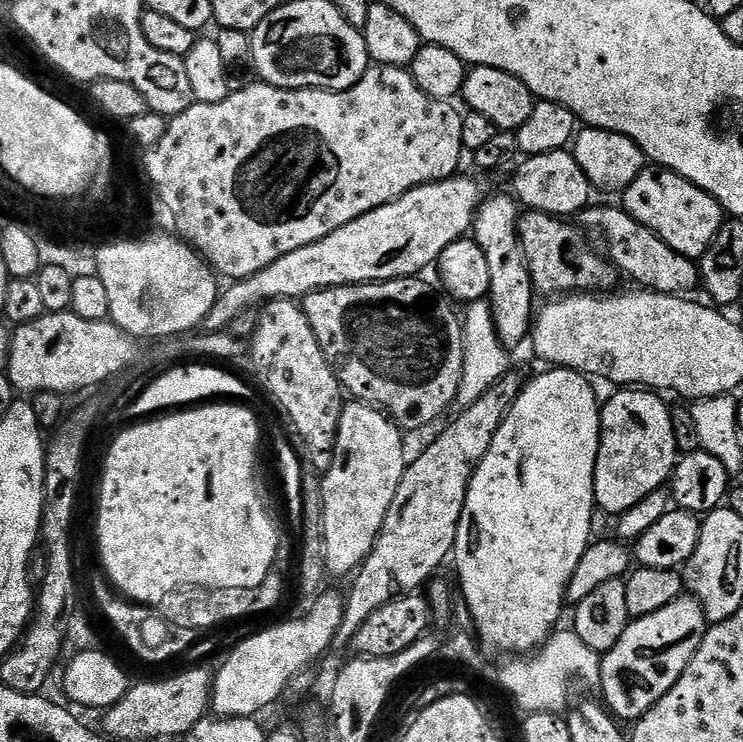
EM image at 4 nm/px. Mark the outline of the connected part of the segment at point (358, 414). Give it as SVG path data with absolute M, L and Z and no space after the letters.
M357 400L345 403L336 445L330 453L332 461L320 482L324 507L324 557L333 577L355 573L370 554L382 530L382 522L386 522L390 502L394 502L394 494L398 494L406 467L402 435L400 426L375 405Z

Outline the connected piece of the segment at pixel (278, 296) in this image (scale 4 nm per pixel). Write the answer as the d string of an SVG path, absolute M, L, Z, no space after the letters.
M457 174L449 180L439 180L433 184L423 184L390 202L386 206L378 206L362 218L354 218L354 222L346 222L334 234L322 238L318 242L310 242L310 246L302 246L302 250L290 250L282 258L270 262L262 270L244 280L233 280L228 289L217 295L214 306L208 311L202 328L205 333L223 332L229 326L235 325L236 320L247 308L255 309L270 300L291 300L309 296L320 288L340 288L343 284L375 284L381 280L402 280L416 278L421 275L423 268L437 263L440 255L456 240L463 240L473 231L476 214L482 201L480 184L471 180L465 174Z

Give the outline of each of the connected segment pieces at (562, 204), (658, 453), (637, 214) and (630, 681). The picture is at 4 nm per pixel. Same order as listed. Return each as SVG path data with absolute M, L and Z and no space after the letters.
M561 150L550 154L527 157L525 164L516 172L514 196L525 209L545 212L551 216L572 218L593 203L594 189L586 178L582 166L578 166L571 151Z
M628 386L603 401L600 410L600 449L594 470L594 490L599 511L622 514L646 494L661 491L669 483L678 461L672 413L657 393Z
M645 166L638 178L624 189L622 199L622 207L629 215L660 236L678 254L695 262L706 254L726 219L720 203L706 190L694 186L694 182L682 178L677 172L659 166Z
M685 594L679 596L670 606L662 606L662 610L654 610L654 614L635 617L618 638L618 642L609 652L603 653L600 664L600 688L604 691L602 695L603 703L609 712L621 722L635 722L640 720L647 712L652 709L657 702L665 696L682 678L682 670L690 666L690 658L702 646L702 638L707 634L710 627L710 621L702 610L702 606L691 595Z

